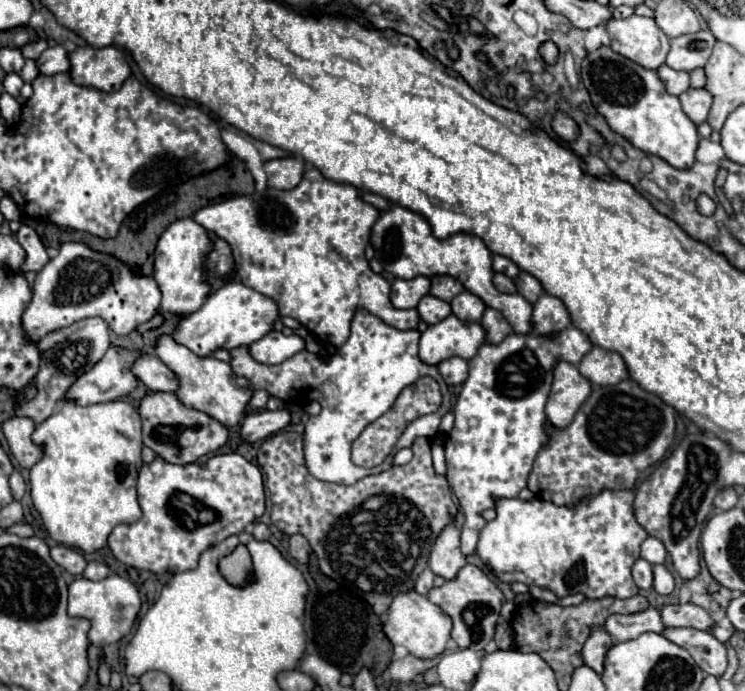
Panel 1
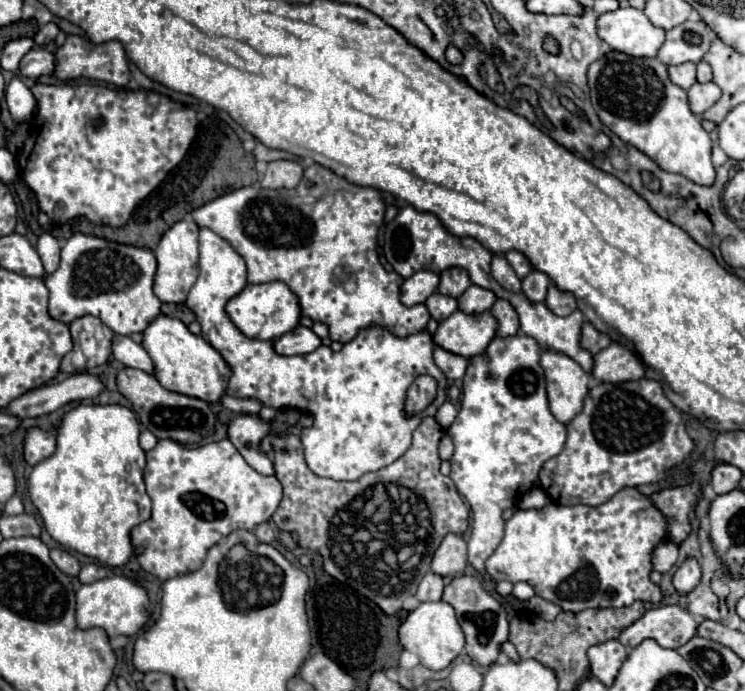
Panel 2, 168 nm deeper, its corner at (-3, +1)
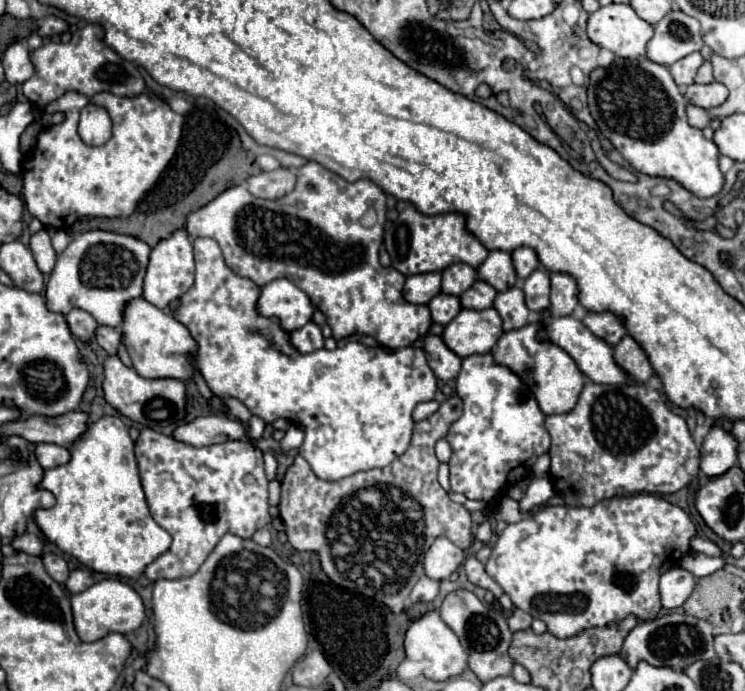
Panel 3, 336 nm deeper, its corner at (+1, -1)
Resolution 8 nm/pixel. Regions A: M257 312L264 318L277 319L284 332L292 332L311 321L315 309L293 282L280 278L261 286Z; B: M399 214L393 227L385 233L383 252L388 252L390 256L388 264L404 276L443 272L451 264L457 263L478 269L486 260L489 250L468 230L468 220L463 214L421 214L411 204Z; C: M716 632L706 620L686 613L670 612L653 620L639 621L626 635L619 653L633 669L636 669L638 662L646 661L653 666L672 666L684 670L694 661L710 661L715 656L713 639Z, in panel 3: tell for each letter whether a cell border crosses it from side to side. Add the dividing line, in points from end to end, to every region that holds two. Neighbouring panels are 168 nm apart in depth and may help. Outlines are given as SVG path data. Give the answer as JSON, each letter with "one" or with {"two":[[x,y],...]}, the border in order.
{"A":"one","B":"one","C":"one"}

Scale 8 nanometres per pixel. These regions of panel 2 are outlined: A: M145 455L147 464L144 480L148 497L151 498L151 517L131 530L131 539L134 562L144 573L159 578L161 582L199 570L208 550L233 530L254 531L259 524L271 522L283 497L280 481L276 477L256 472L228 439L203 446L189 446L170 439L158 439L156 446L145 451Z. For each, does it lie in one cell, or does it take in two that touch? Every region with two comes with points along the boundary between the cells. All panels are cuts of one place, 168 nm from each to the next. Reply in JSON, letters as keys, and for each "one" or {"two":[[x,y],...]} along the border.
{"A":"one"}

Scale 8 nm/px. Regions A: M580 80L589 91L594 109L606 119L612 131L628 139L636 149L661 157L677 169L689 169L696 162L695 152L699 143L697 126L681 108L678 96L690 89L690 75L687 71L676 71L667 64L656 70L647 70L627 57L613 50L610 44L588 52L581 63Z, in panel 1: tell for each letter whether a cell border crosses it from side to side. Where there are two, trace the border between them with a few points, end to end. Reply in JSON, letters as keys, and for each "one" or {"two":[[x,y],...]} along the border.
{"A":{"two":[[656,70],[656,75],[662,82],[663,87],[671,94],[677,96]]}}

